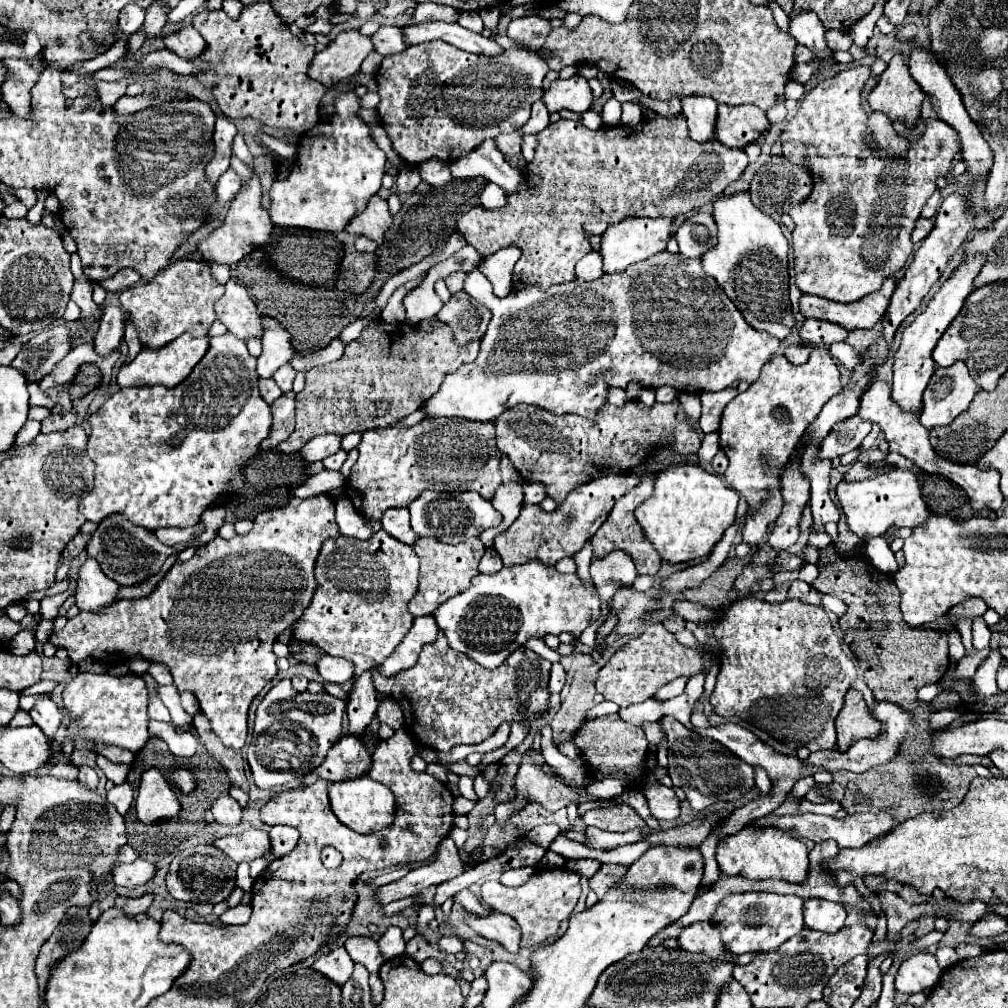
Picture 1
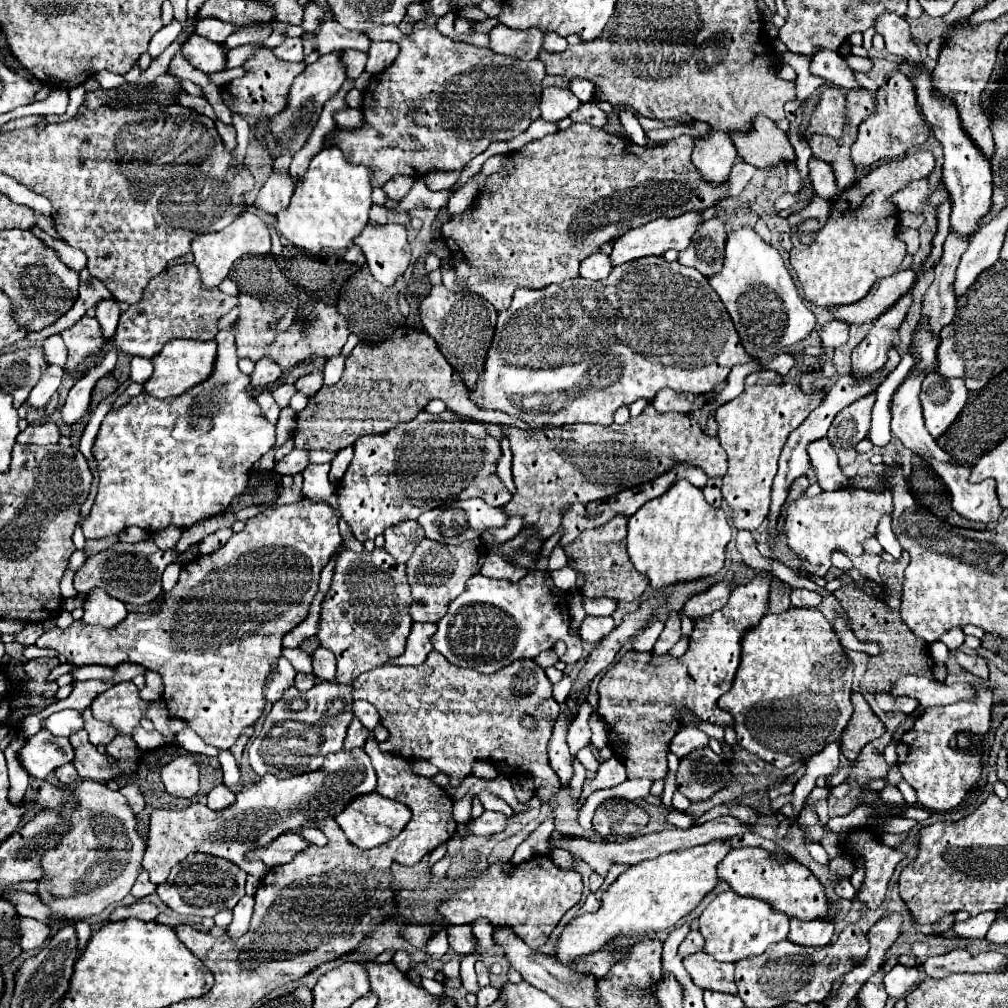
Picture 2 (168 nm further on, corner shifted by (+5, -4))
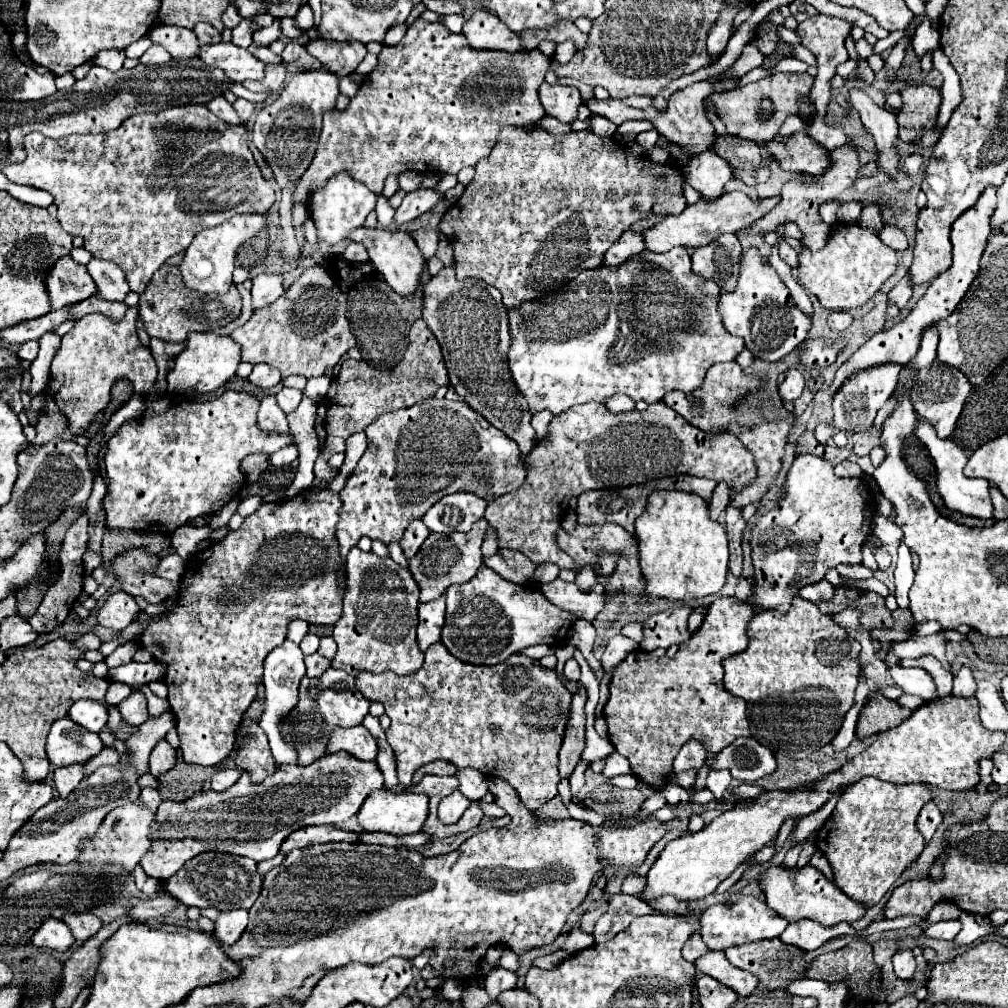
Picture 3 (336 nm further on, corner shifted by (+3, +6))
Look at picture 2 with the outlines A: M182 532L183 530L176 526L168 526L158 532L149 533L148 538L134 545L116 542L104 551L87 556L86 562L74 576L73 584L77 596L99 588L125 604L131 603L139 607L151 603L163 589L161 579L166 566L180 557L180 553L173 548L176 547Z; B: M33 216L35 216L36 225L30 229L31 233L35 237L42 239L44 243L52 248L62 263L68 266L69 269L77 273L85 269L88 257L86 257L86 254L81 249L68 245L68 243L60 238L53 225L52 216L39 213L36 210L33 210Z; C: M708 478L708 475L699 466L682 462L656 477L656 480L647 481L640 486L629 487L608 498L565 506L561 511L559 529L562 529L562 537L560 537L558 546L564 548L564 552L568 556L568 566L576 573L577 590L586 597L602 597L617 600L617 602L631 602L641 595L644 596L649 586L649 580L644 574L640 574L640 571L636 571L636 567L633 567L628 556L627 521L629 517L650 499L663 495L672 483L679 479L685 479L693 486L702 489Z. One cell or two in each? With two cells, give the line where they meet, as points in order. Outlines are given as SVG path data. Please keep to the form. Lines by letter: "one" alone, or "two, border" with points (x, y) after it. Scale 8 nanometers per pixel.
A: two, border (149, 536), (160, 548), (172, 548)
B: two, border (36, 223), (53, 237), (60, 239)
C: two, border (628, 518), (625, 515), (616, 515), (600, 526), (585, 529), (573, 541), (563, 547)

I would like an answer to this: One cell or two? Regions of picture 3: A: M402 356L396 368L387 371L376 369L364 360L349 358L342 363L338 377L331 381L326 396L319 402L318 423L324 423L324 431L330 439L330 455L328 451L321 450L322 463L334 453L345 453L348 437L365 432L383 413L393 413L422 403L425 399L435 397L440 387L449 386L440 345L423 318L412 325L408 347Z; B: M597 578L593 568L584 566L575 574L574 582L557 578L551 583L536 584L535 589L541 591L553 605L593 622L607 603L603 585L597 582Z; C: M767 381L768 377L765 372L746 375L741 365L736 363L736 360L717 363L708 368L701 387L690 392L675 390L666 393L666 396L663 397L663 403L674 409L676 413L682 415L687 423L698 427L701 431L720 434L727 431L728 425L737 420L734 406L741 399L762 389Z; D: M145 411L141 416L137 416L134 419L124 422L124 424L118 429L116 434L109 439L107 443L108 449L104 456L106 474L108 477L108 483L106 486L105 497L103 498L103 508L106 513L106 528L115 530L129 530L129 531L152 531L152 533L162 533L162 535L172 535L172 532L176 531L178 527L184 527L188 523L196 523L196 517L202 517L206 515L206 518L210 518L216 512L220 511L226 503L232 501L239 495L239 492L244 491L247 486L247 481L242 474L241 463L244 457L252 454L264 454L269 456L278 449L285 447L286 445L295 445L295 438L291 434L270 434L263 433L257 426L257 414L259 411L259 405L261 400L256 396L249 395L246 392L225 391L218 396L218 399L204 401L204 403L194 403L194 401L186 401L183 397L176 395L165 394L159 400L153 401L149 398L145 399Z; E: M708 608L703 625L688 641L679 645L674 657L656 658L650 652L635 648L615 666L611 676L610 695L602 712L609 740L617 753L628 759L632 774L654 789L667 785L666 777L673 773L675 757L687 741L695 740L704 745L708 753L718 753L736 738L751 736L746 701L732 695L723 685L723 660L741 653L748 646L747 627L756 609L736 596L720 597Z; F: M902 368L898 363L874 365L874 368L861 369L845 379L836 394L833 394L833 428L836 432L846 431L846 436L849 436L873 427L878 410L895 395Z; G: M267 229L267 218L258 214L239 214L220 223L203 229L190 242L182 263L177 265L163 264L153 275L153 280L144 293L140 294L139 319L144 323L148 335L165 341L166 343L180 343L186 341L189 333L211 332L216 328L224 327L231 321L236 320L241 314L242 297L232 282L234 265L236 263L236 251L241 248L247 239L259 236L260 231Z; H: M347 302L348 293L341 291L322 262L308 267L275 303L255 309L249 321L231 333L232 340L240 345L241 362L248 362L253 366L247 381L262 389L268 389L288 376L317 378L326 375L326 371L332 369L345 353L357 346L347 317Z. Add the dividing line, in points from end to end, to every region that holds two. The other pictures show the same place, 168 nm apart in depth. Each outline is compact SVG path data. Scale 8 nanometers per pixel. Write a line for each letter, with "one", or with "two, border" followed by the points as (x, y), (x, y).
A: one
B: two, border (574, 581), (585, 592), (597, 583)
C: one
D: one
E: one
F: one
G: two, border (179, 266), (181, 281), (188, 288), (198, 291), (222, 293), (231, 286), (234, 286)
H: two, border (252, 365), (257, 362), (266, 362), (282, 377)

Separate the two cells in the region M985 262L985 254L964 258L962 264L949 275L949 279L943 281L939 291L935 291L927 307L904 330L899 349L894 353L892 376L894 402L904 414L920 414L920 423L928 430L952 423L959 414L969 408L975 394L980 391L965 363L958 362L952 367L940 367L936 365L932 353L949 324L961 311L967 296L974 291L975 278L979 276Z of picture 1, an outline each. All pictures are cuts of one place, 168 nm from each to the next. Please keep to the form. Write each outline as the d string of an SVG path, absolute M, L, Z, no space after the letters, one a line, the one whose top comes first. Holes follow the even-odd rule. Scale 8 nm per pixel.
M985 254L964 258L962 264L949 275L949 279L943 281L939 291L935 291L935 294L927 303L927 307L915 317L915 321L902 333L899 349L894 353L892 397L904 414L920 414L922 412L922 395L937 367L932 353L936 350L937 342L940 342L949 324L961 311L967 296L974 291L975 278L979 276L985 262Z
M954 363L952 367L936 367L932 378L929 380L927 388L922 395L923 410L920 412L920 423L928 430L934 427L944 427L964 413L969 404L973 402L975 394L980 391L977 383L973 382L969 370L965 363Z

